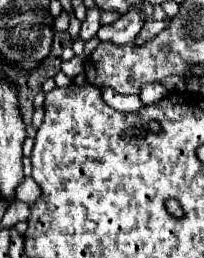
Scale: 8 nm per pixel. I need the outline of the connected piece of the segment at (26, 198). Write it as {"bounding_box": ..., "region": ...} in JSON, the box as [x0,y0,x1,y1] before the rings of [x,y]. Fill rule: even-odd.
{"bounding_box":[17,177,41,205],"region":[[[25,177],[25,183],[17,189],[17,199],[31,205],[37,201],[39,195],[41,195],[41,189],[39,189],[39,185],[35,185],[33,177]]]}

